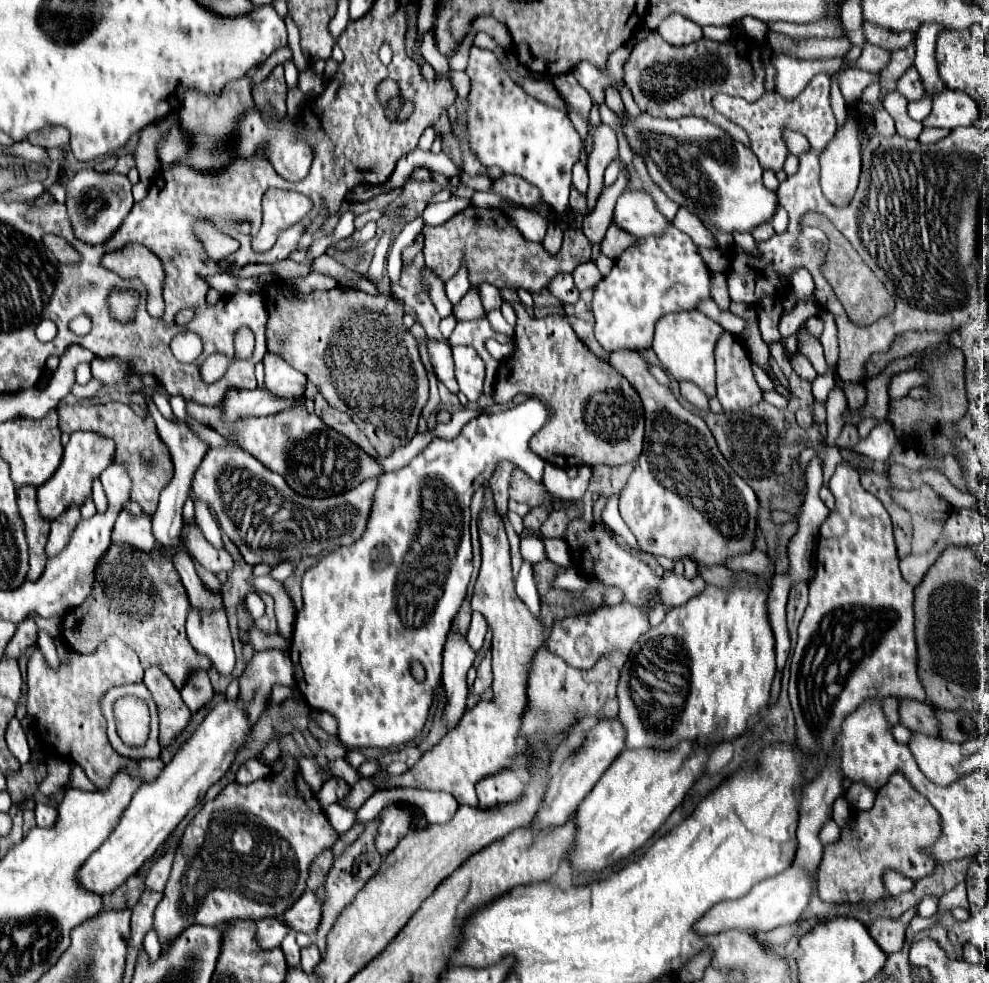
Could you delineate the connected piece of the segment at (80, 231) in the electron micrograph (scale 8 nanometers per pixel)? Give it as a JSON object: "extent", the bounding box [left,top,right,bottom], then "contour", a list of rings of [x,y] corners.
{"extent":[65,167,133,243],"contour":[[[85,167],[65,183],[65,191],[67,191],[67,211],[71,217],[73,229],[77,237],[81,237],[87,243],[105,241],[123,223],[125,215],[133,207],[131,183],[127,175],[121,175],[115,171],[97,173],[91,167]]]}

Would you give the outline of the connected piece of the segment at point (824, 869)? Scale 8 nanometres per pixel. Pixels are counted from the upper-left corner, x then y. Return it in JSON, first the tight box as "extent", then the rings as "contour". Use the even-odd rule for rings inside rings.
{"extent":[817,773,941,903],"contour":[[[893,773],[877,791],[875,805],[869,811],[851,807],[849,825],[841,829],[839,841],[825,847],[825,857],[817,867],[817,893],[825,903],[879,901],[885,897],[885,883],[881,881],[885,869],[893,869],[915,881],[933,875],[937,865],[929,861],[925,849],[929,849],[937,837],[941,837],[941,817],[937,817],[937,809],[933,809],[901,773]]]}

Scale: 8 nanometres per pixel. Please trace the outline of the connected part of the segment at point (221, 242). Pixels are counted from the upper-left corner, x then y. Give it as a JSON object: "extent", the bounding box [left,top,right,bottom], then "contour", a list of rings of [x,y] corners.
{"extent":[193,219,239,261],"contour":[[[197,219],[193,223],[193,233],[199,239],[199,243],[203,245],[205,253],[215,261],[225,259],[225,257],[229,257],[231,253],[235,253],[239,249],[237,239],[233,239],[227,233],[219,231],[213,223],[209,223],[205,219]]]}

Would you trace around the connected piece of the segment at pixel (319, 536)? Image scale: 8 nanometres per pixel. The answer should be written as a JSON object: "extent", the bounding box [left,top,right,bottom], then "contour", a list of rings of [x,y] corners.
{"extent":[193,449,377,565],"contour":[[[209,449],[193,483],[193,495],[201,497],[211,509],[215,509],[219,527],[251,565],[275,565],[285,559],[299,561],[305,555],[323,555],[337,547],[351,545],[365,529],[375,489],[377,479],[369,479],[345,495],[329,499],[301,497],[281,475],[269,471],[243,449]]]}

